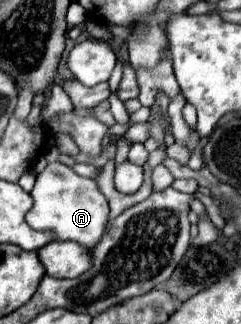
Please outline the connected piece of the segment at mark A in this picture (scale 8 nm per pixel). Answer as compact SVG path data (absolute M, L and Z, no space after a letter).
M57 150L45 152L47 168L37 174L35 188L31 190L33 208L27 212L27 224L35 230L53 232L55 240L71 240L83 244L87 248L95 246L101 234L107 228L109 206L105 196L99 192L99 186L91 178L83 178L75 174L69 166L59 162Z

